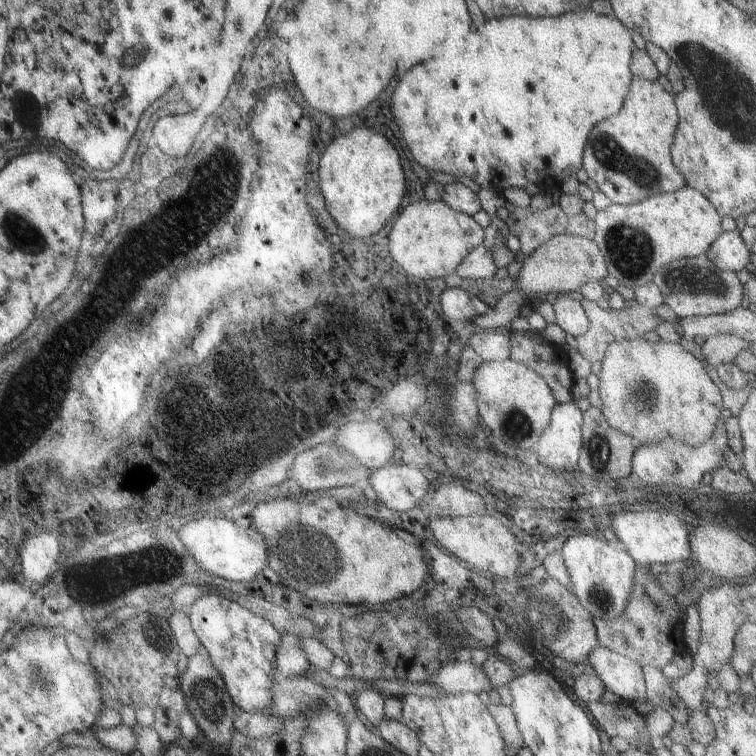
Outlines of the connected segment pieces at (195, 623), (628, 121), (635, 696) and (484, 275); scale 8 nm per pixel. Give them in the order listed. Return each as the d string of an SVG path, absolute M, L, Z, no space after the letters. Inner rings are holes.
M221 596L198 597L186 612L191 630L205 647L209 660L221 675L231 702L243 712L269 714L269 700L273 698L273 656L280 634L263 618L251 614L239 604Z
M632 76L619 112L597 122L585 142L581 168L611 203L634 203L652 194L685 186L683 174L673 166L669 145L678 116L673 95L659 83Z
M601 647L591 650L586 660L594 674L603 682L604 690L609 690L629 704L646 699L642 670L635 662Z
M481 243L470 250L469 254L455 266L454 273L459 278L479 281L493 277L497 269L493 264L491 252Z

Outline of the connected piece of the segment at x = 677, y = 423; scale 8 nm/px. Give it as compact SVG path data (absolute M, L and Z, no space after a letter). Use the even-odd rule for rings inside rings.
M643 337L615 341L605 348L605 356L600 360L599 372L596 374L596 388L600 400L600 411L605 422L631 438L647 444L661 442L664 438L672 437L675 442L685 446L701 446L711 434L721 417L721 396L719 389L705 372L702 361L697 360L691 353L685 351L679 343L649 342Z

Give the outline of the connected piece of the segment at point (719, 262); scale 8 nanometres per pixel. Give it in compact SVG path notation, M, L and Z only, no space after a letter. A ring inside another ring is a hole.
M721 231L704 254L719 270L737 272L749 262L750 251L739 232Z

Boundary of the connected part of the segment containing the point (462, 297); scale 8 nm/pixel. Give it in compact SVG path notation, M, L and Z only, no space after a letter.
M459 287L445 288L439 294L439 304L441 304L441 312L447 318L462 323L473 320L474 316L481 316L489 309L477 296Z

